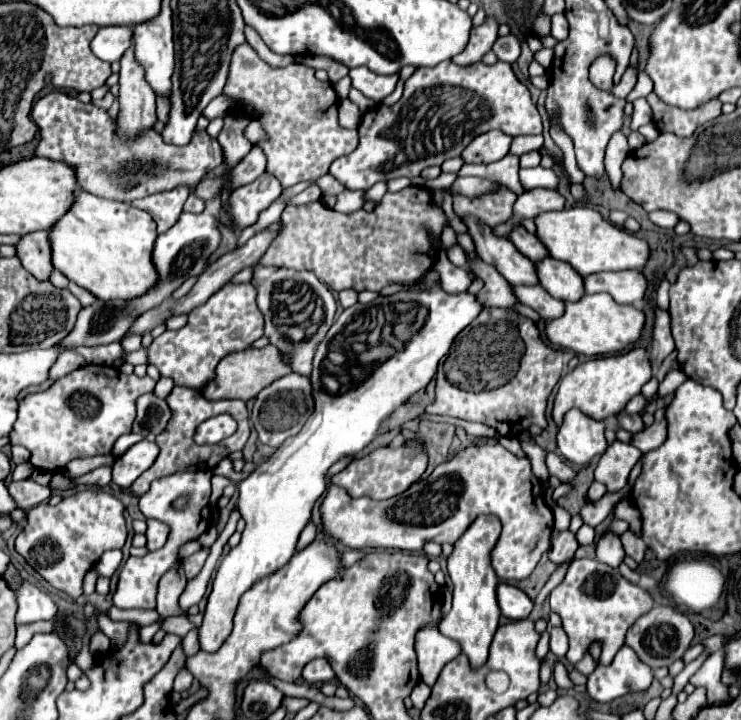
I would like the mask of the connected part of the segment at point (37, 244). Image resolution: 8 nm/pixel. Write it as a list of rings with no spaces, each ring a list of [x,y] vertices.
[[[30,232],[20,238],[14,246],[16,256],[20,258],[22,266],[38,280],[48,280],[52,268],[50,262],[50,246],[48,246],[48,232]]]

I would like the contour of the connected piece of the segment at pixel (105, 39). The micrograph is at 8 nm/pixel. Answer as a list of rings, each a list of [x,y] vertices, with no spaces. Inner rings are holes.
[[[102,26],[98,34],[92,38],[90,48],[98,58],[106,62],[116,62],[130,46],[130,40],[132,40],[132,28],[128,26]]]

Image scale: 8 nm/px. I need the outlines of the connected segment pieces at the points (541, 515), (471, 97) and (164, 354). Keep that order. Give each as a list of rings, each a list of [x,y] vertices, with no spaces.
[[[500,444],[468,446],[460,450],[456,456],[452,456],[450,460],[442,462],[428,478],[412,484],[406,492],[382,502],[366,496],[352,498],[344,488],[330,484],[330,490],[322,504],[322,514],[324,514],[326,534],[342,540],[342,544],[350,548],[358,548],[358,550],[360,548],[394,548],[394,550],[408,550],[408,552],[420,552],[426,542],[454,544],[480,514],[494,514],[502,522],[502,532],[494,550],[490,552],[490,562],[498,580],[502,582],[524,580],[530,576],[540,556],[550,548],[550,536],[554,526],[552,508],[544,498],[544,484],[536,476],[532,482],[530,460],[526,456],[524,458],[514,456]]]
[[[444,60],[434,68],[418,68],[406,80],[404,94],[396,104],[392,106],[378,104],[366,112],[358,128],[360,132],[358,148],[346,156],[336,158],[330,166],[330,174],[350,190],[368,190],[372,184],[380,180],[390,180],[398,176],[414,178],[428,166],[440,166],[444,160],[460,156],[466,144],[472,142],[472,138],[494,128],[500,128],[510,136],[542,134],[542,120],[538,108],[530,100],[528,88],[516,78],[512,66],[508,62],[496,62],[492,66],[486,66],[482,62],[458,66],[452,60]]]
[[[232,284],[222,286],[214,296],[210,296],[202,306],[188,314],[186,326],[180,330],[166,330],[152,340],[146,348],[148,364],[154,364],[160,376],[168,376],[178,386],[188,386],[202,390],[214,380],[216,364],[240,350],[248,350],[264,334],[264,318],[256,306],[256,288],[252,284]]]

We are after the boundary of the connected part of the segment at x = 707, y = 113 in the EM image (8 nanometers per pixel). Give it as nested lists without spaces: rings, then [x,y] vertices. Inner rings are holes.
[[[652,92],[648,104],[654,112],[654,124],[660,132],[672,132],[676,136],[690,136],[698,126],[720,116],[720,100],[708,100],[694,110],[682,110],[676,106],[660,106],[660,98]]]

